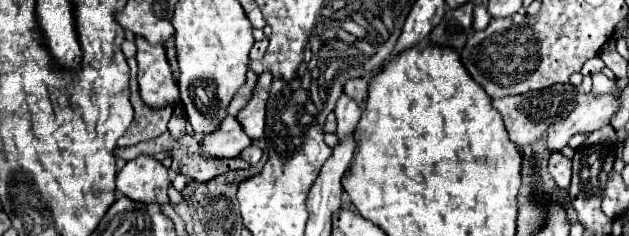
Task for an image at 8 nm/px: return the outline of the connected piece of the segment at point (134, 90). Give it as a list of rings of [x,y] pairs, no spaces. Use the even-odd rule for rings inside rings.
[[[127,58],[127,64],[131,68],[131,98],[133,98],[131,104],[135,108],[135,118],[127,128],[127,132],[117,140],[117,146],[133,146],[143,140],[157,138],[167,130],[167,122],[173,114],[173,108],[153,110],[153,108],[147,108],[147,104],[143,104],[139,96],[139,84],[137,84],[137,62],[135,58]]]

